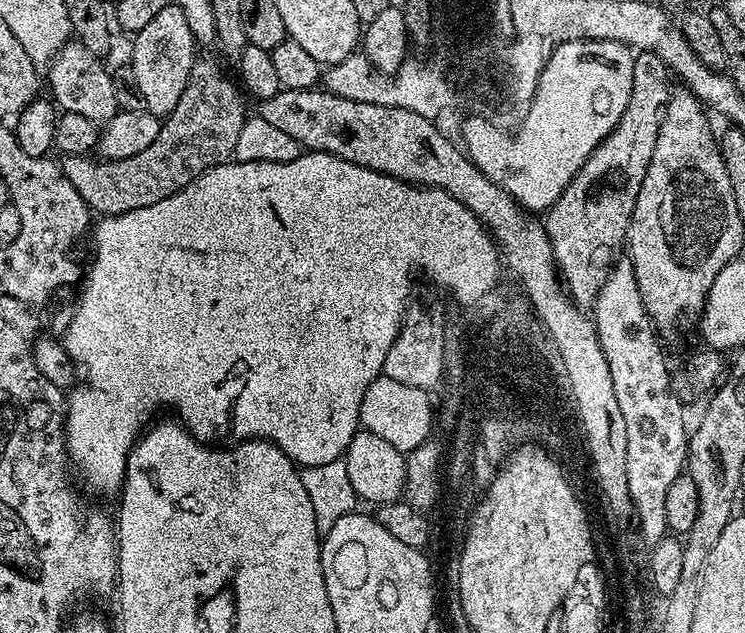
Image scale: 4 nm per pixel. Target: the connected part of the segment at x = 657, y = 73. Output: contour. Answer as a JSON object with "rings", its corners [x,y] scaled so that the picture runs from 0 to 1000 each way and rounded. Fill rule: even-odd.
{"rings":[[[854,82],[848,103],[851,123],[846,161],[840,161],[840,174],[835,174],[830,199],[824,199],[820,212],[795,239],[792,250],[787,250],[776,275],[770,275],[760,300],[754,300],[728,348],[741,379],[746,428],[762,466],[779,483],[799,482],[808,445],[813,445],[830,411],[821,392],[839,390],[851,319],[856,319],[856,300],[862,300],[897,166],[899,112],[894,98],[877,82]]]}

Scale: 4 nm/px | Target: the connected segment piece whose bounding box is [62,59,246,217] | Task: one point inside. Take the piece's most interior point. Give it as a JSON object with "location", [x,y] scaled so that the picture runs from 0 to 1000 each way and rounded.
{"location":[270,209]}

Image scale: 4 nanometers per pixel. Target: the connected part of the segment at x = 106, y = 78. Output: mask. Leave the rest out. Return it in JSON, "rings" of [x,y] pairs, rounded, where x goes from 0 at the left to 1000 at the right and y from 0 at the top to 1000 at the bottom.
{"rings":[[[101,60],[81,74],[62,109],[62,133],[70,137],[67,152],[81,177],[111,180],[132,199],[142,197],[148,186],[153,186],[158,175],[158,155],[153,155],[150,114],[140,109],[140,100],[136,90],[115,79],[115,73],[110,73]]]}

